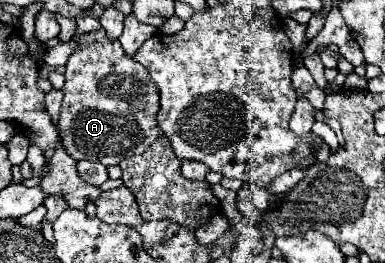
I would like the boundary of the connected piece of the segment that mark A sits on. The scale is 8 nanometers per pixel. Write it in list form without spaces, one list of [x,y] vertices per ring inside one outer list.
[[[103,29],[79,33],[79,49],[65,65],[63,109],[59,129],[65,151],[75,159],[119,165],[119,161],[145,153],[161,133],[157,125],[159,89],[143,65],[123,53],[119,41],[111,41]]]

